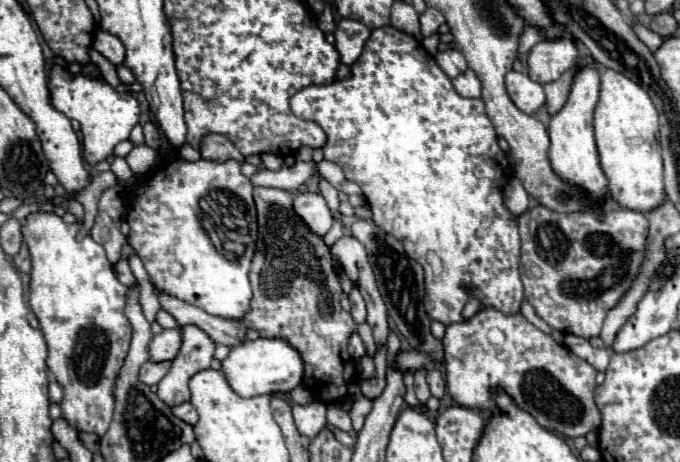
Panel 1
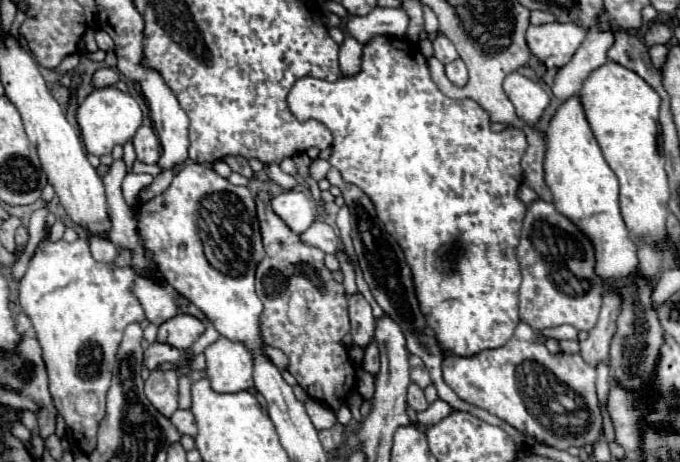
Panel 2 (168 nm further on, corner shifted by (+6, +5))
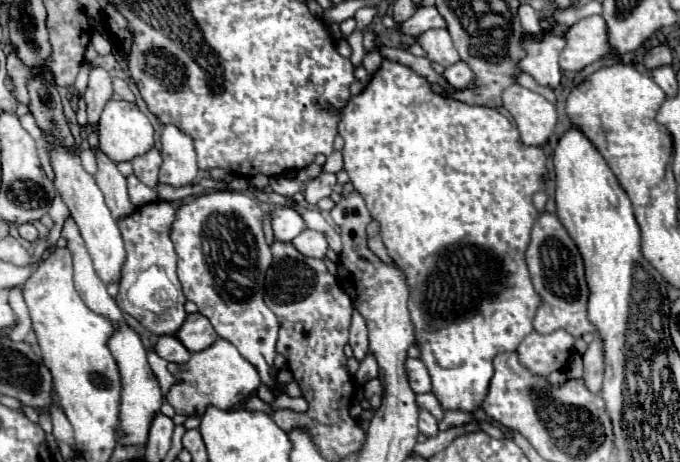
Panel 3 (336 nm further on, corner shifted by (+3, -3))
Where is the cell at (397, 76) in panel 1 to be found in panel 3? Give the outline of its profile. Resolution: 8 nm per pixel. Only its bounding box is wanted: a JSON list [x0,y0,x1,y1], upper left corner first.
[338,59,548,413]

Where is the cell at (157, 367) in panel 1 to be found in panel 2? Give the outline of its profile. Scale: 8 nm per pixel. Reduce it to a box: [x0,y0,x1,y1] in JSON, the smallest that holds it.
[143,343,181,371]

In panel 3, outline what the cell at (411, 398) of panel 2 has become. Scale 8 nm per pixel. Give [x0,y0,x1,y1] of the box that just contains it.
[418,411,438,437]

